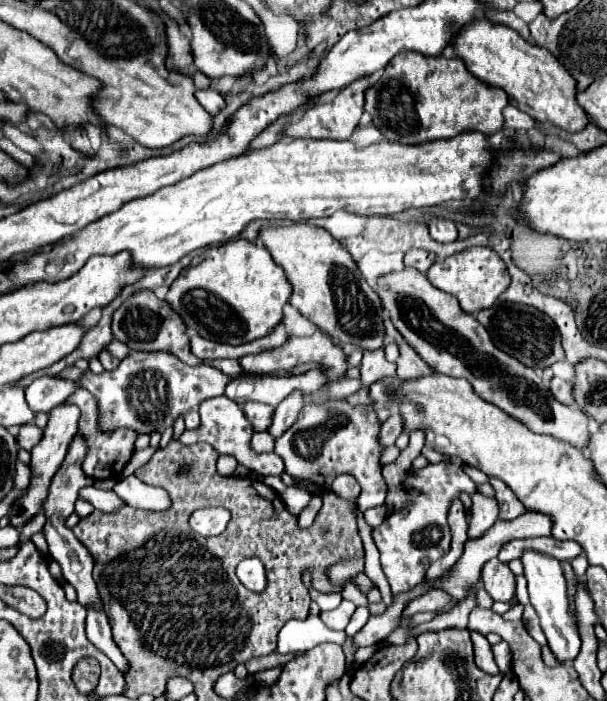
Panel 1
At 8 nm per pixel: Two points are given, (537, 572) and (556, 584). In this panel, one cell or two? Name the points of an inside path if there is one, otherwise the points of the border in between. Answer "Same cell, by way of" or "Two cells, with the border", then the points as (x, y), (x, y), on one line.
Same cell, by way of (544, 581)

